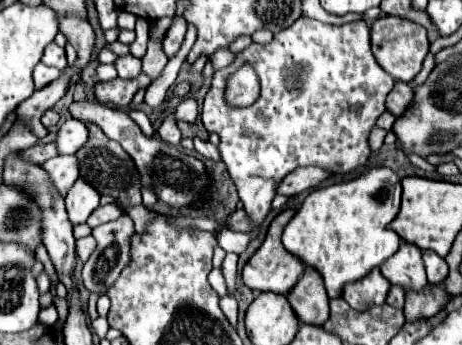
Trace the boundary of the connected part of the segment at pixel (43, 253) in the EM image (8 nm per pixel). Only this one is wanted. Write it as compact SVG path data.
M43 244L39 245L36 251L36 258L43 264L44 271L49 275L51 279L50 293L53 299L56 297L56 284L59 281L53 264L50 260L49 254Z

